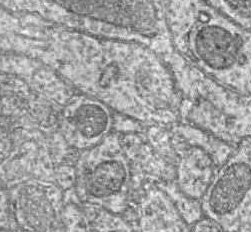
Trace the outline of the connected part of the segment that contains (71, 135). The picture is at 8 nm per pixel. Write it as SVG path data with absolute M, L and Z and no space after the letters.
M77 93L62 109L59 129L78 151L97 145L112 131L113 111L102 102Z

